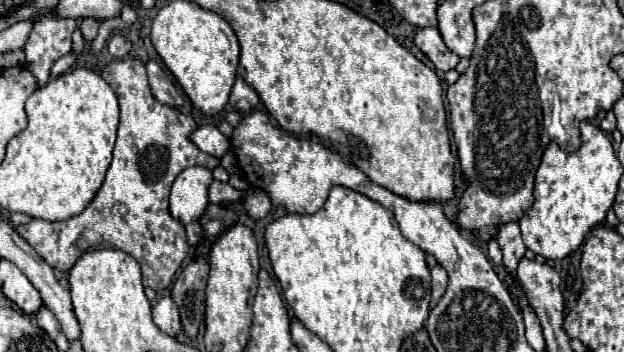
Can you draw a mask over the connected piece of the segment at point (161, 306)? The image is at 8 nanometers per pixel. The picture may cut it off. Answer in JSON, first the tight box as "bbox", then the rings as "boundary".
{"bbox":[153,296,181,336],"boundary":[[[163,296],[153,306],[153,322],[159,326],[159,330],[163,330],[169,336],[177,336],[181,332],[179,310],[177,310],[177,304],[173,302],[171,296]]]}

